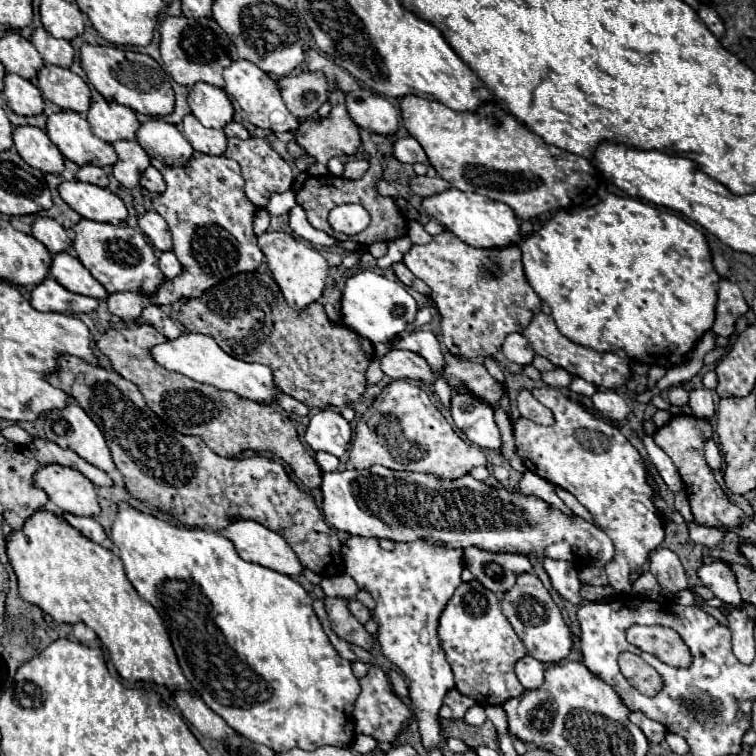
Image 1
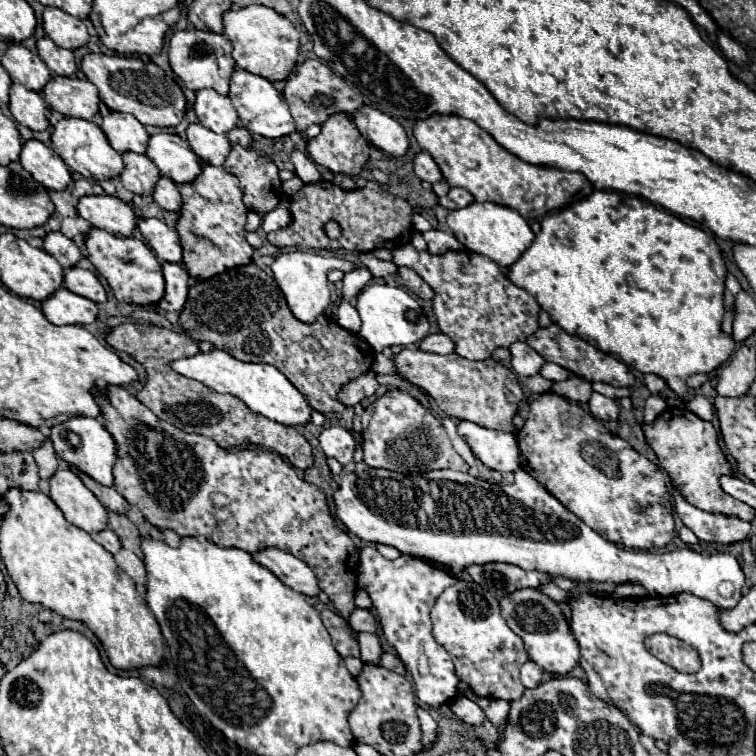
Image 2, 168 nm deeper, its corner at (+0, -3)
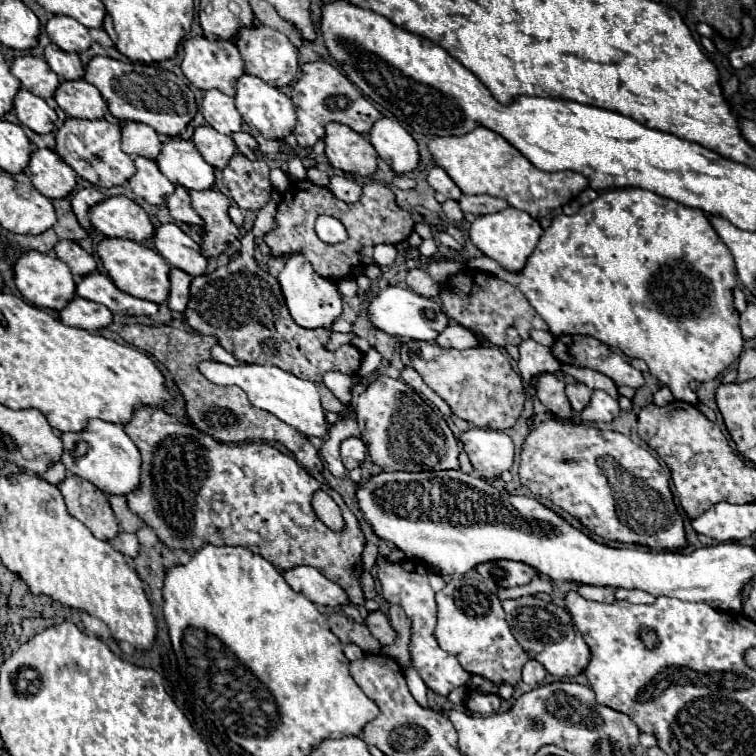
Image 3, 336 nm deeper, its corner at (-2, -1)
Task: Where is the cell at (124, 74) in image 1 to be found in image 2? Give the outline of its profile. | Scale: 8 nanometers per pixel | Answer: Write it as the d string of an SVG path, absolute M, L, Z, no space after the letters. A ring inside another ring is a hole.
M87 54L81 60L81 70L87 80L99 90L99 98L111 112L133 114L145 126L171 128L177 126L187 110L187 100L179 84L163 72L155 62L143 60L139 56L107 56L107 54Z

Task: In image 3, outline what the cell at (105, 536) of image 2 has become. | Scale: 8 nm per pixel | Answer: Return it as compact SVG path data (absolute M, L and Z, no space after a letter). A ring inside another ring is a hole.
M119 532L113 540L111 540L113 548L119 550L121 554L125 556L131 556L135 558L137 556L137 550L139 550L139 540L135 534L129 534L129 532Z

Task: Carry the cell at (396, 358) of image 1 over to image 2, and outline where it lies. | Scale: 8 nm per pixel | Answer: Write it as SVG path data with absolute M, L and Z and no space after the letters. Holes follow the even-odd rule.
M405 348L393 360L399 372L413 384L421 386L427 394L431 394L431 398L449 418L469 420L491 430L503 430L503 432L513 430L511 420L523 398L523 390L517 382L515 372L505 368L501 362L493 358L467 360L459 354L439 356L439 354L423 352L419 348L415 350Z

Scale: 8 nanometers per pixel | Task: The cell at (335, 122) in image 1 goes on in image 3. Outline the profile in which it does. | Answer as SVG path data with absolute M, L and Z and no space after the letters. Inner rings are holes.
M341 122L325 126L325 154L333 168L347 174L371 176L377 170L377 152L363 134L357 134Z

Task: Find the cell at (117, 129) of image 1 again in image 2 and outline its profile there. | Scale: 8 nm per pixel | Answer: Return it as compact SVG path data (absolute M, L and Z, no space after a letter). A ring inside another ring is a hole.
M109 112L101 118L101 130L107 134L109 144L119 152L137 152L145 154L149 134L145 126L131 114Z

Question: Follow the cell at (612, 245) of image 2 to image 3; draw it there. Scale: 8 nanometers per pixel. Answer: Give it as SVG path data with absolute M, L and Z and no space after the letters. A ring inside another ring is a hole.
M641 188L603 192L573 216L555 216L539 238L525 268L519 272L509 272L487 256L469 260L469 266L495 274L519 288L555 336L593 336L611 348L619 348L629 358L645 360L651 374L665 384L677 400L692 405L698 401L689 383L717 378L743 350L739 314L733 310L733 288L737 282L729 248L701 210L687 208Z

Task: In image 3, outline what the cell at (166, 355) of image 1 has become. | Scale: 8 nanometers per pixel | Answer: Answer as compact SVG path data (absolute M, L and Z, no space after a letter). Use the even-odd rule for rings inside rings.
M203 360L203 362L199 362L197 368L213 384L239 386L247 394L249 402L255 408L271 412L273 416L277 416L285 424L293 426L301 434L317 436L317 438L327 434L325 412L323 412L321 402L319 402L317 386L313 382L301 380L301 378L289 374L289 372L283 372L281 368L277 368L273 364L263 364L263 366L261 364L237 364L237 366L229 366L229 364L221 364L221 362L215 362L215 360Z

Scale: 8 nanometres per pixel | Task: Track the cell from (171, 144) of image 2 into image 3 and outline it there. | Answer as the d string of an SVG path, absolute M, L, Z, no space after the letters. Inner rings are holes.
M169 138L167 142L163 142L163 148L155 162L173 184L181 184L187 190L213 188L215 168L201 158L191 140Z

